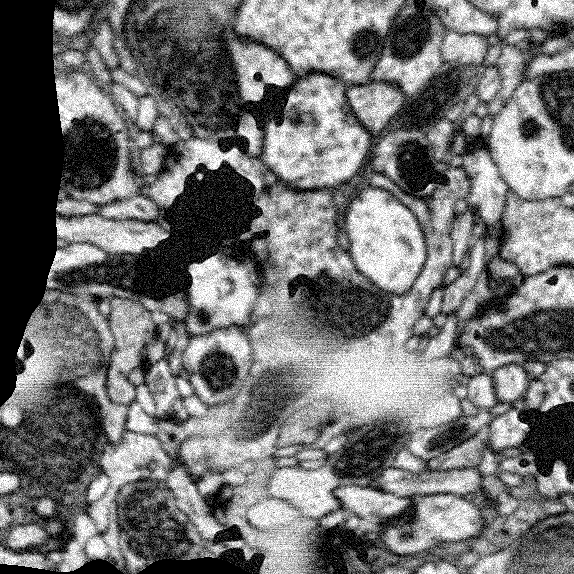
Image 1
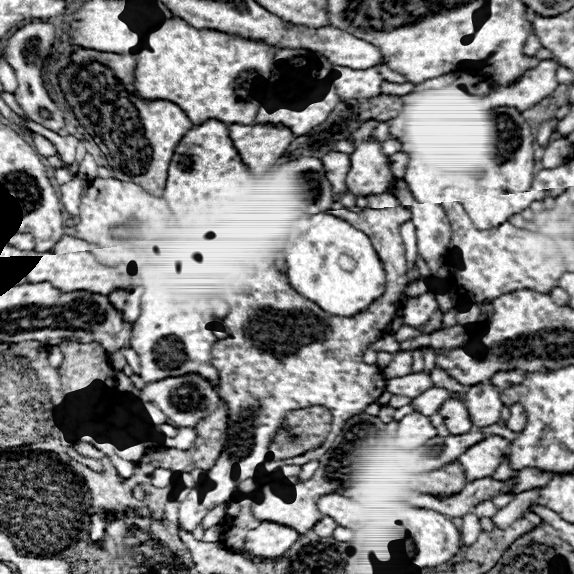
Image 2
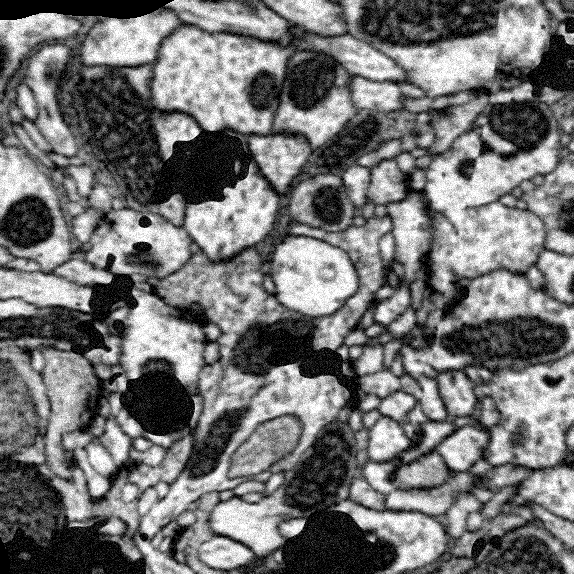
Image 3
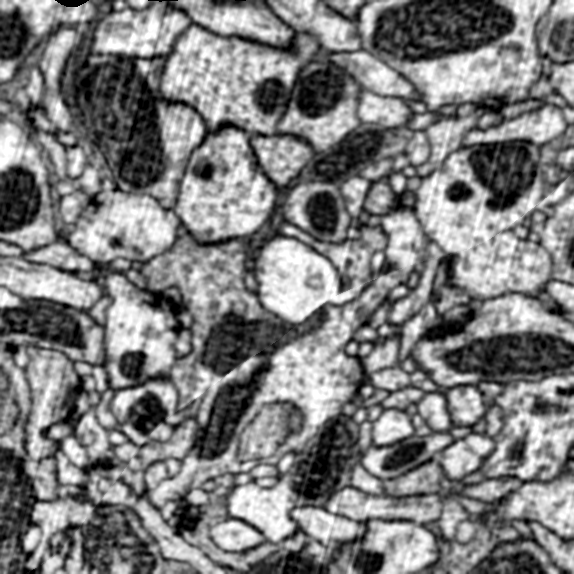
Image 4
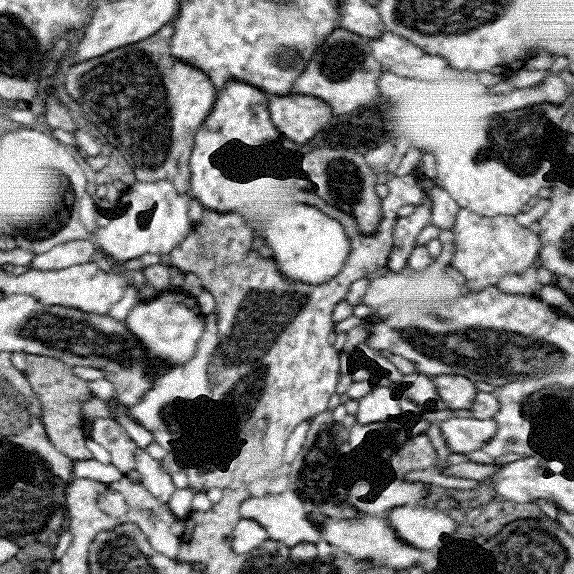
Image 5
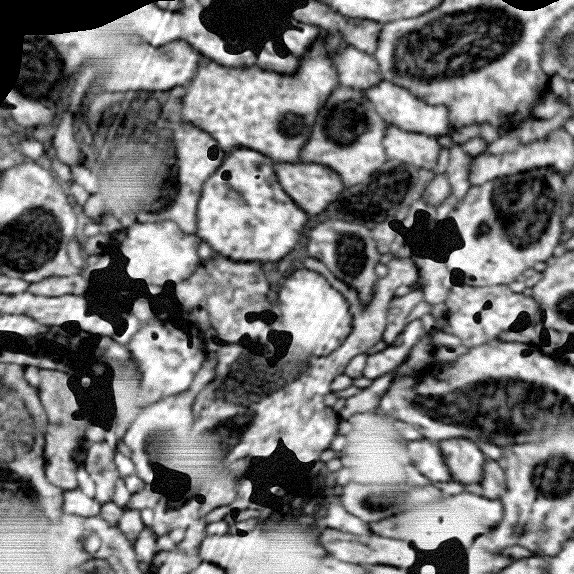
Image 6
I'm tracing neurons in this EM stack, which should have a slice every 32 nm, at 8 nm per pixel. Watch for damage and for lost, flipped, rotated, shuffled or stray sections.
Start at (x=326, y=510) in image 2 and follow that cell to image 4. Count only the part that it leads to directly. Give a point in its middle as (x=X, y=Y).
(x=320, y=526)

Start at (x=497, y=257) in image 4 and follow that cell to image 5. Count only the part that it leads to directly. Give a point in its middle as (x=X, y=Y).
(x=485, y=249)

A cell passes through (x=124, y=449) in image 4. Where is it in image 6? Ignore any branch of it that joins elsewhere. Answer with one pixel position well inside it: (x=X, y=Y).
(x=133, y=484)

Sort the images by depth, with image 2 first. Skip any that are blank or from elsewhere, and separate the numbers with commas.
2, 3, 4, 1, 6, 5

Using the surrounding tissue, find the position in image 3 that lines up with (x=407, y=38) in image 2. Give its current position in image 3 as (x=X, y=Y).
(x=422, y=55)

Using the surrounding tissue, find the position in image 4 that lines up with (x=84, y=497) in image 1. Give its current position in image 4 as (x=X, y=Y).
(x=16, y=552)

